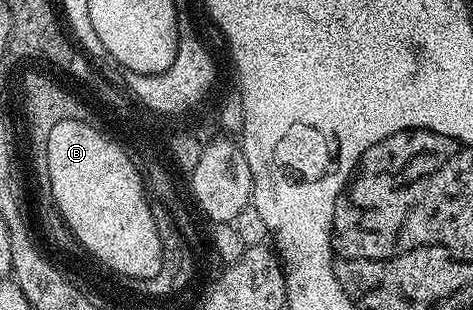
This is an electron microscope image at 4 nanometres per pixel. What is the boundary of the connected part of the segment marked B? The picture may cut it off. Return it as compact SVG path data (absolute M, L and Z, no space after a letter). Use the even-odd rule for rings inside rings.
M60 122L50 133L48 165L55 209L85 251L124 276L147 279L158 275L162 243L151 214L150 197L124 145L85 122Z

